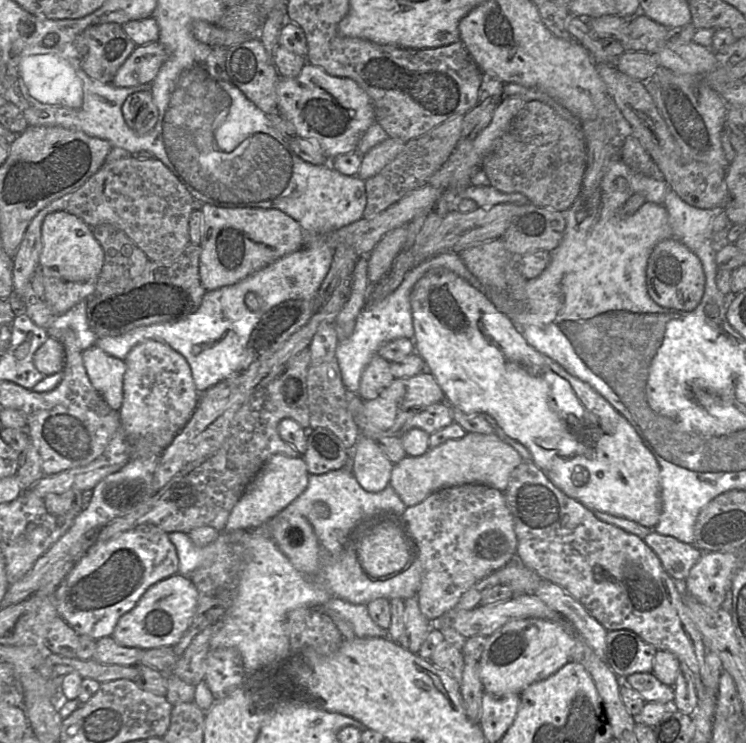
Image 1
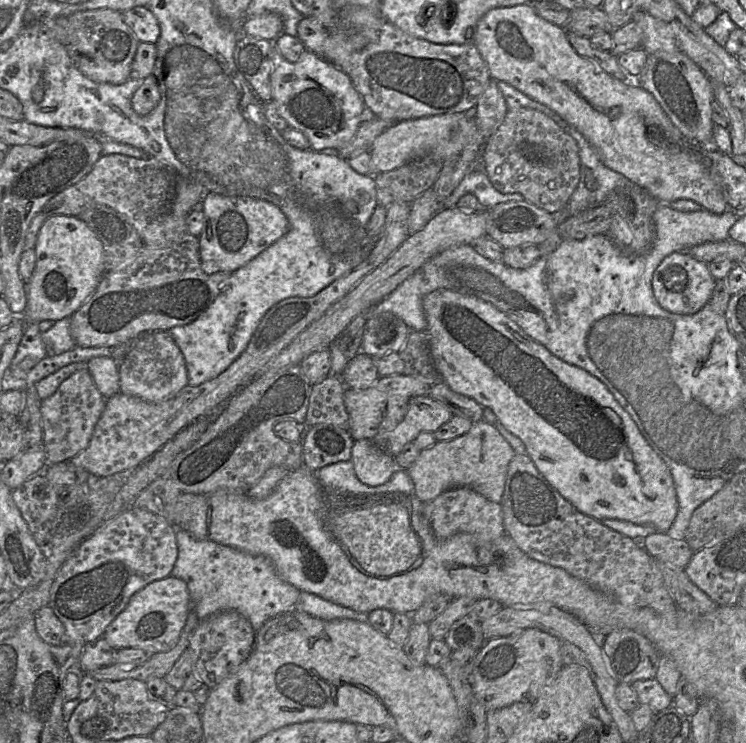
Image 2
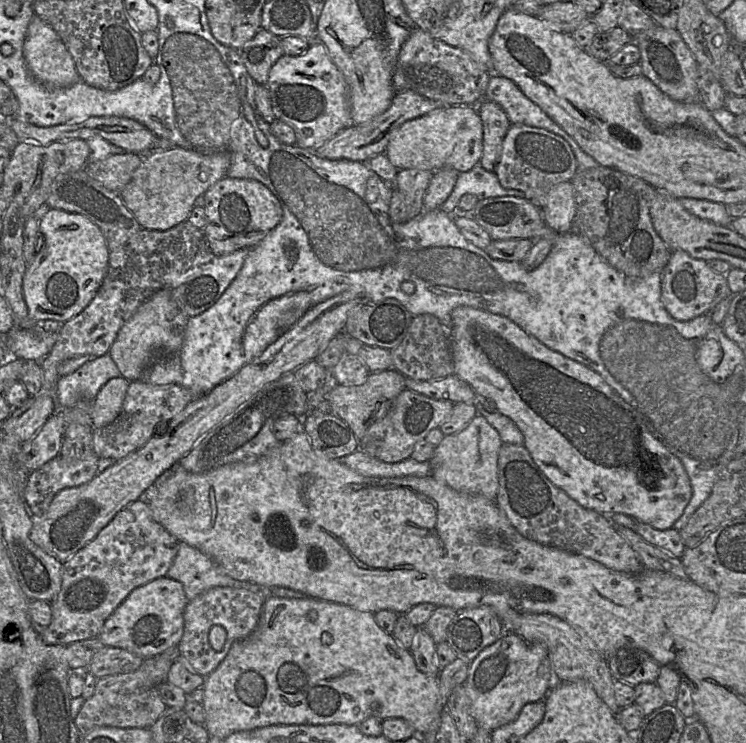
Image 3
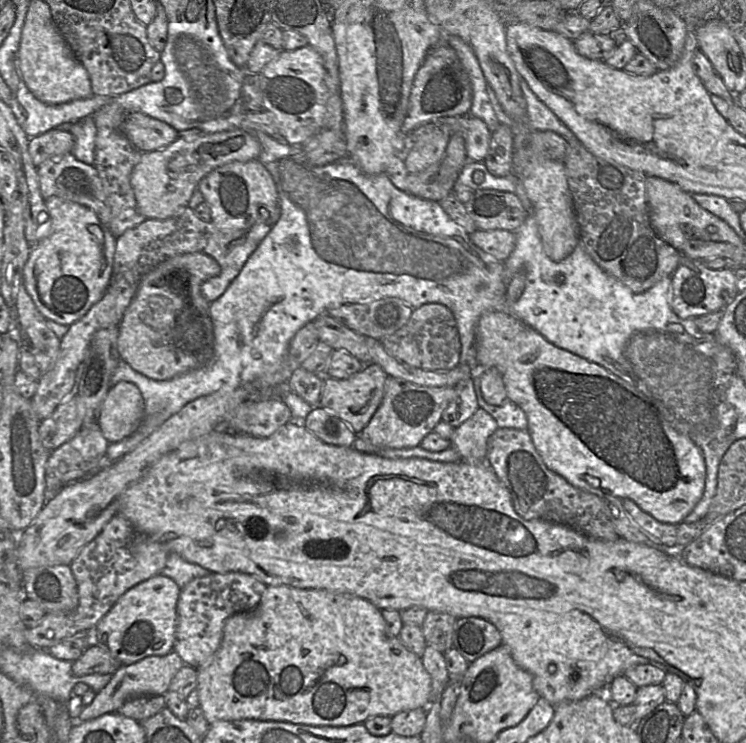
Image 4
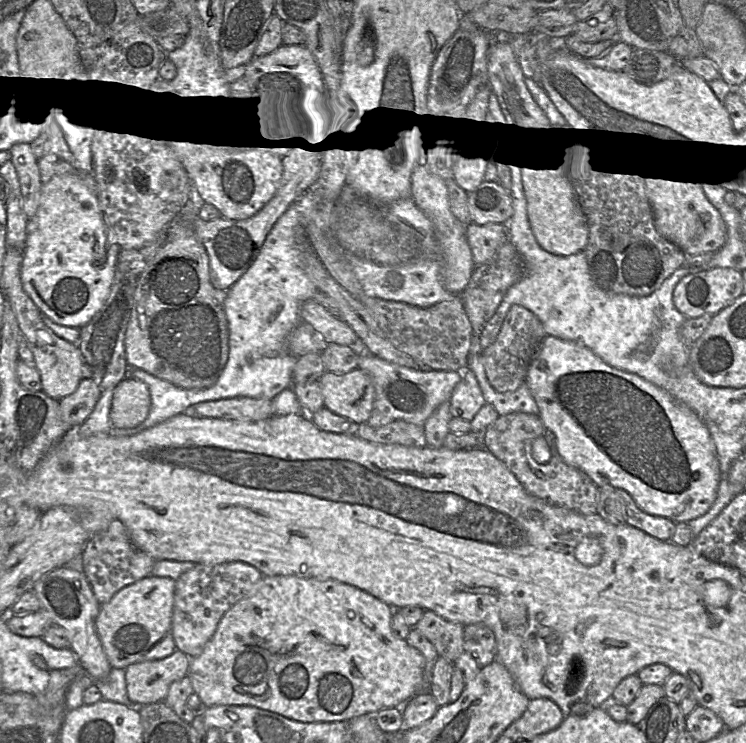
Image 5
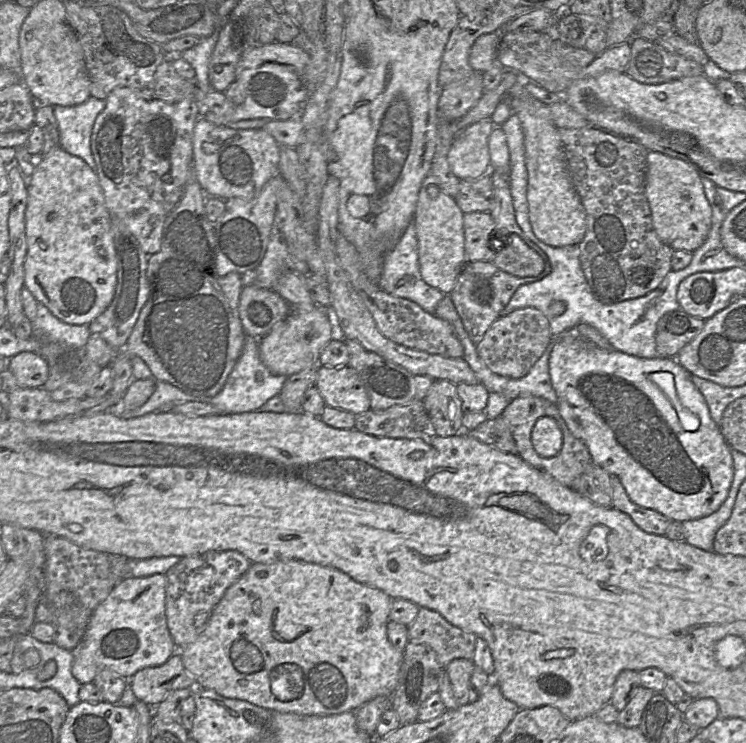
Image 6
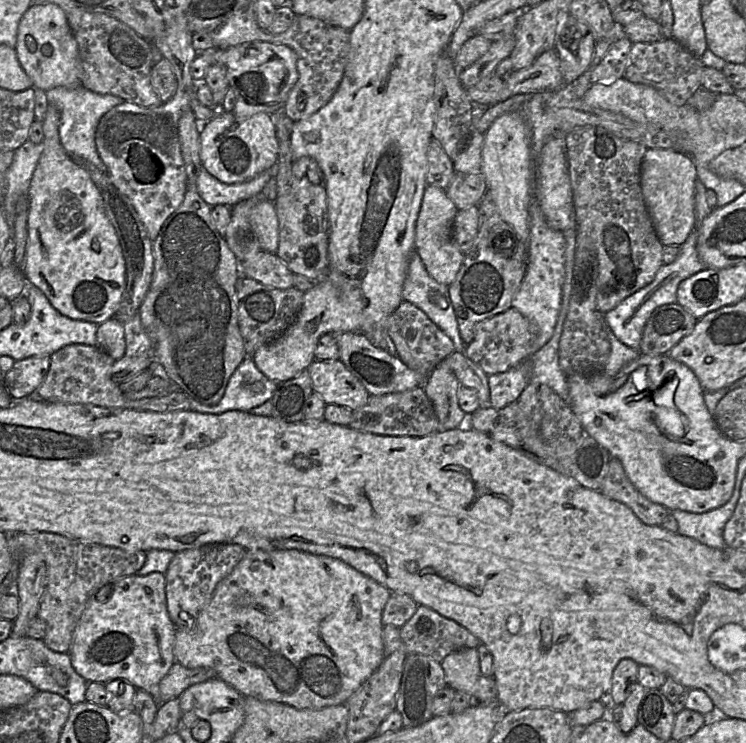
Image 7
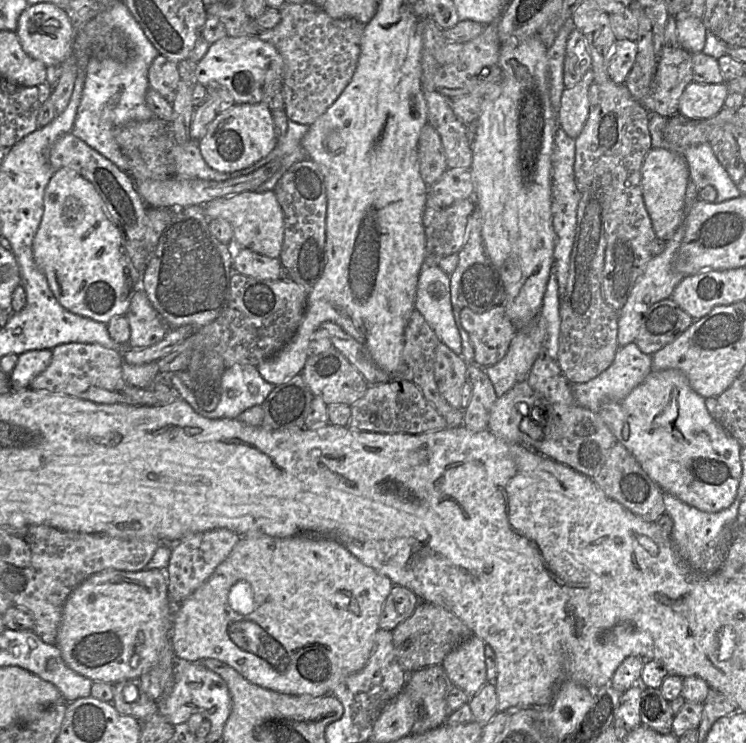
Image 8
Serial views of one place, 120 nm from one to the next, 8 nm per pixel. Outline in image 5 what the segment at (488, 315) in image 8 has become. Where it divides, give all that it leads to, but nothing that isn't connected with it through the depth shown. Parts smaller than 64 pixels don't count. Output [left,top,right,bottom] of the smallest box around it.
[481,305,547,393]

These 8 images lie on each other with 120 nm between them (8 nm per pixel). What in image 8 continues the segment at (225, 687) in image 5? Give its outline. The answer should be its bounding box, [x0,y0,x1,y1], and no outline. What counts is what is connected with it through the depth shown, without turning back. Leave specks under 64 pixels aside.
[170,533,392,697]

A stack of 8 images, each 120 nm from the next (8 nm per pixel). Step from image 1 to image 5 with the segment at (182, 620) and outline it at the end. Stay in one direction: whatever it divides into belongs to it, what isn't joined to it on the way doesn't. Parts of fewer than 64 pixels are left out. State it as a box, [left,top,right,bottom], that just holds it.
[96,575,175,670]

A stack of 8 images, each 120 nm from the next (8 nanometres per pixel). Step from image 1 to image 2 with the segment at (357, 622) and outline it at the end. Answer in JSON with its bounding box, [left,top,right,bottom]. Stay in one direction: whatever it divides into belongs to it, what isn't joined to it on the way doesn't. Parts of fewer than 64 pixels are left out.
[297,591,368,620]

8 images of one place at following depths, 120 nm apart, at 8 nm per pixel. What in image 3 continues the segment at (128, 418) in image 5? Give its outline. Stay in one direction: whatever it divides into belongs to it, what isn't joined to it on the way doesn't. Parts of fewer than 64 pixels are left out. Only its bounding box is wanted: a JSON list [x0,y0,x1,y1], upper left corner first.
[94,377,130,428]

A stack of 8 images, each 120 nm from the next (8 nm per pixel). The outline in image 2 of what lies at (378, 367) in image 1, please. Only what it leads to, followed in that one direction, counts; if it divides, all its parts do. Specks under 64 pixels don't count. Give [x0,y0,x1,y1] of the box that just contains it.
[342,352,380,390]

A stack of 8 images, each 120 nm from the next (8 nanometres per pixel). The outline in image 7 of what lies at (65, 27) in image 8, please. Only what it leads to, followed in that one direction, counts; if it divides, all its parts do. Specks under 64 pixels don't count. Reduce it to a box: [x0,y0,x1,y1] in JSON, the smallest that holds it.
[16,3,81,91]

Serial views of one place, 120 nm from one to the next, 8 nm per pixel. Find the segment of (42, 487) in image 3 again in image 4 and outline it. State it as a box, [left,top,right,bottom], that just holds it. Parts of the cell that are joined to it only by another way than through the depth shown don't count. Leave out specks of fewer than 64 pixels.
[45,425,109,504]

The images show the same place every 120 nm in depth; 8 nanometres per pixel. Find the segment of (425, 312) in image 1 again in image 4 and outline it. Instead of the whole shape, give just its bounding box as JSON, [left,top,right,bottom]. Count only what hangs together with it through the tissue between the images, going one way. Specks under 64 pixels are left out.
[474,312,706,524]

